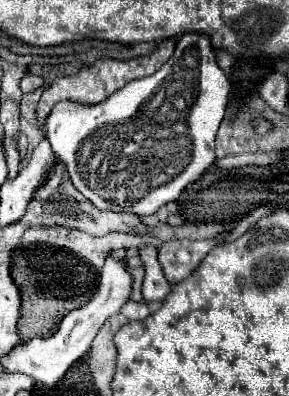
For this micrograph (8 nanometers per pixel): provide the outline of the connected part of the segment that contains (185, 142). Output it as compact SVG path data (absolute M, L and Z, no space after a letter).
M184 33L174 55L150 77L132 81L102 103L82 105L76 101L58 101L46 117L46 139L52 145L56 163L62 163L70 181L98 209L154 215L162 205L176 201L182 189L200 179L212 167L214 137L228 103L230 81L216 63L216 51L204 33Z

